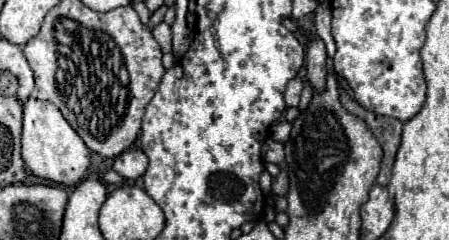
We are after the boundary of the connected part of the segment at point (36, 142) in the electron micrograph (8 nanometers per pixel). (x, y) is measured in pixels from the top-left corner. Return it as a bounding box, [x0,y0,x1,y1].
[22,99,90,187]

